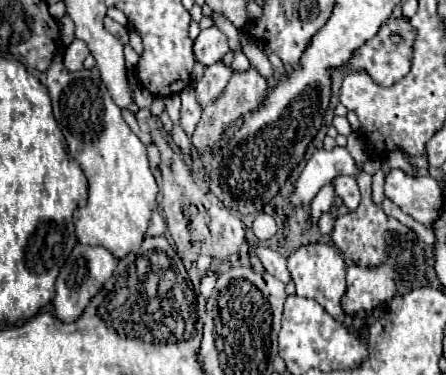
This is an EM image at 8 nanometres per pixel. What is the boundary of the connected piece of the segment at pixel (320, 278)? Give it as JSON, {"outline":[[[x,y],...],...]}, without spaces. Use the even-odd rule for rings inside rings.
{"outline":[[[313,243],[313,245],[303,245],[299,247],[291,257],[289,257],[289,271],[291,279],[297,287],[297,295],[315,299],[321,307],[325,307],[327,313],[331,313],[335,319],[343,321],[351,331],[359,331],[365,327],[365,319],[357,315],[347,315],[341,309],[341,297],[345,293],[345,261],[339,255],[339,251],[331,245],[325,243]]]}

